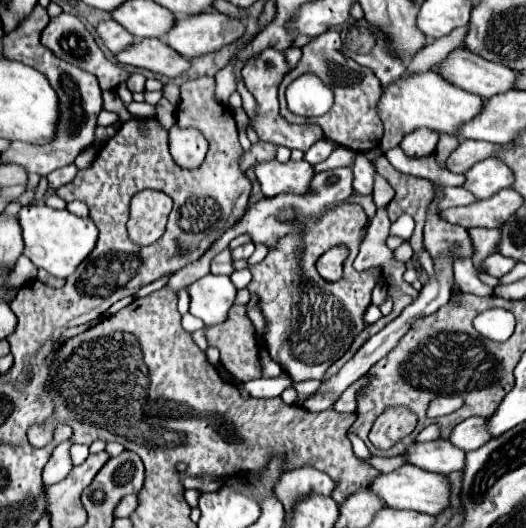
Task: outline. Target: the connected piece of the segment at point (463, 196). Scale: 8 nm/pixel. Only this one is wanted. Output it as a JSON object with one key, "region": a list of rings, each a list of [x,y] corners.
{"region":[[[444,188],[444,198],[440,200],[440,210],[450,208],[450,206],[468,206],[474,204],[476,196],[472,196],[466,188]]]}

